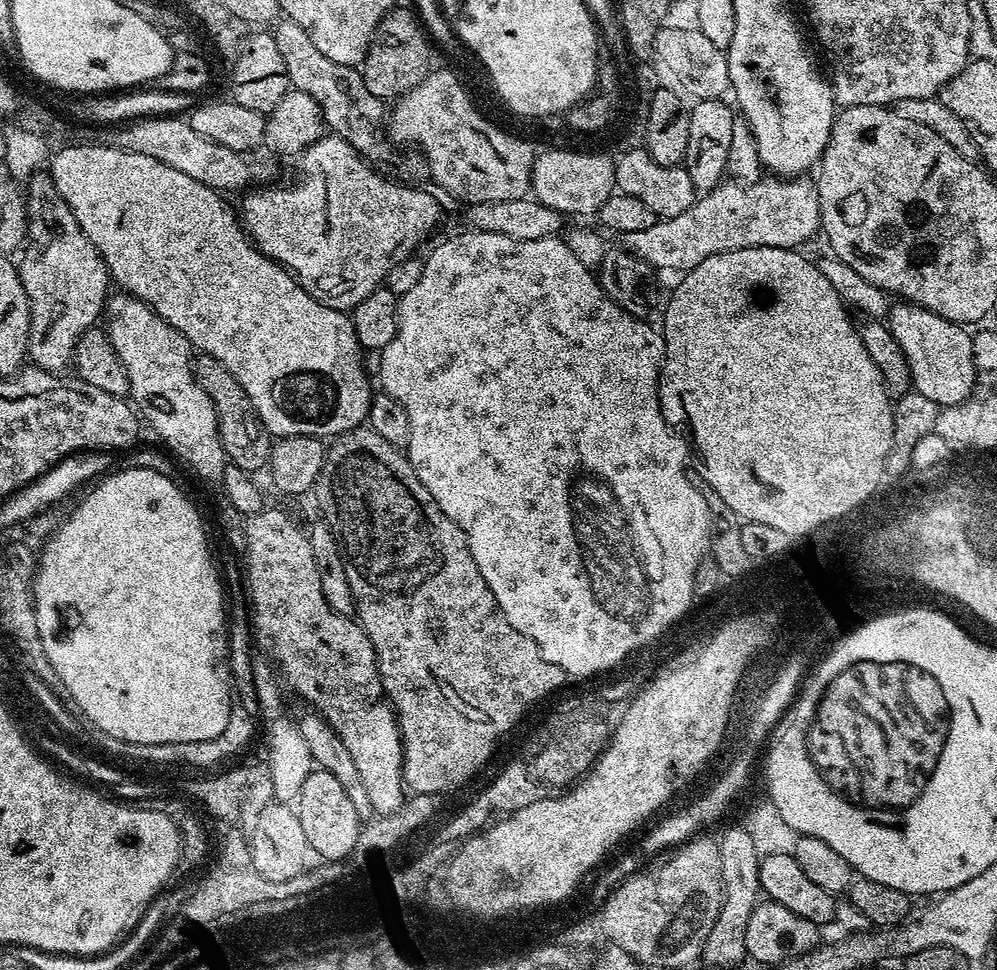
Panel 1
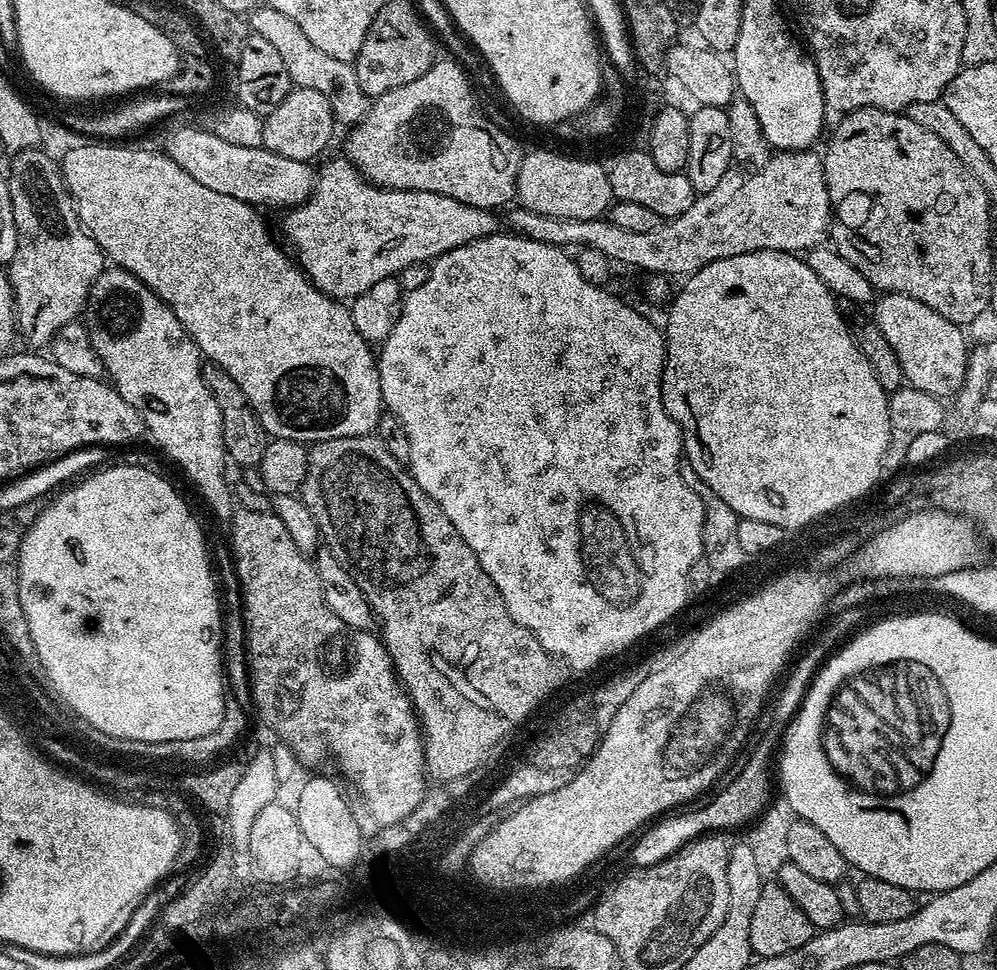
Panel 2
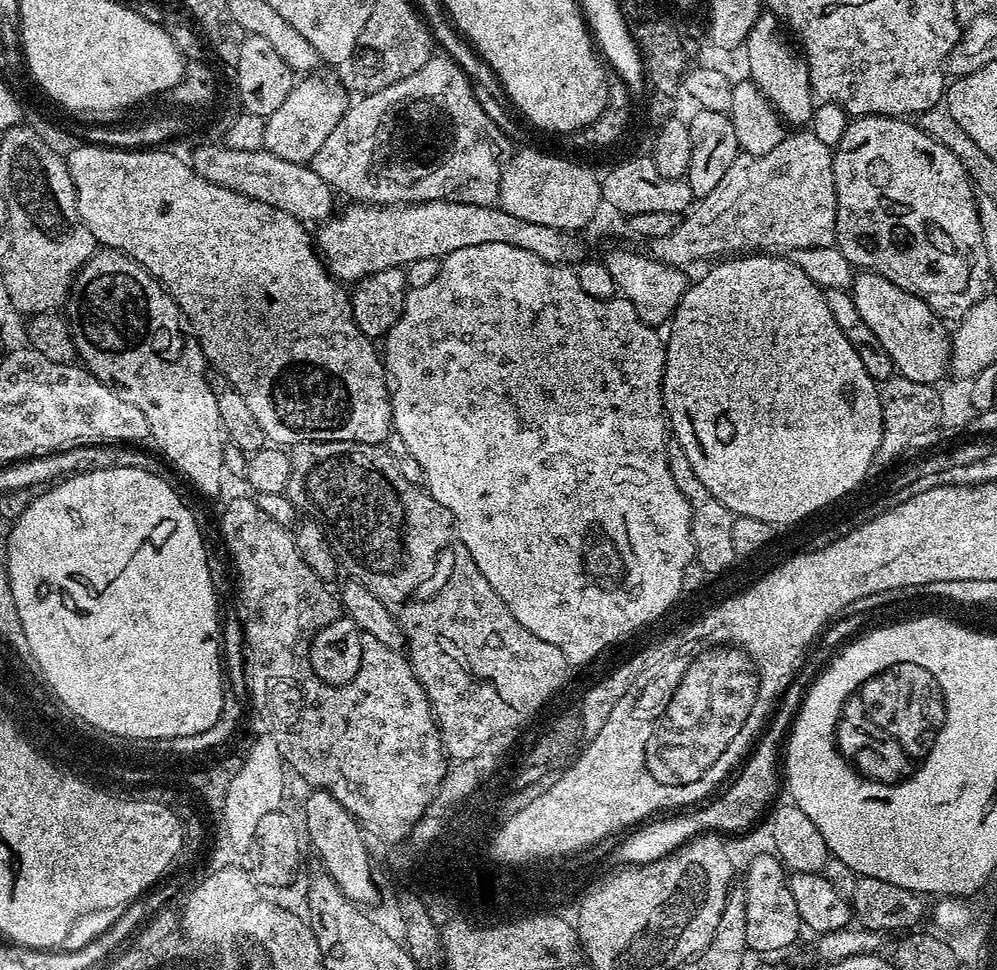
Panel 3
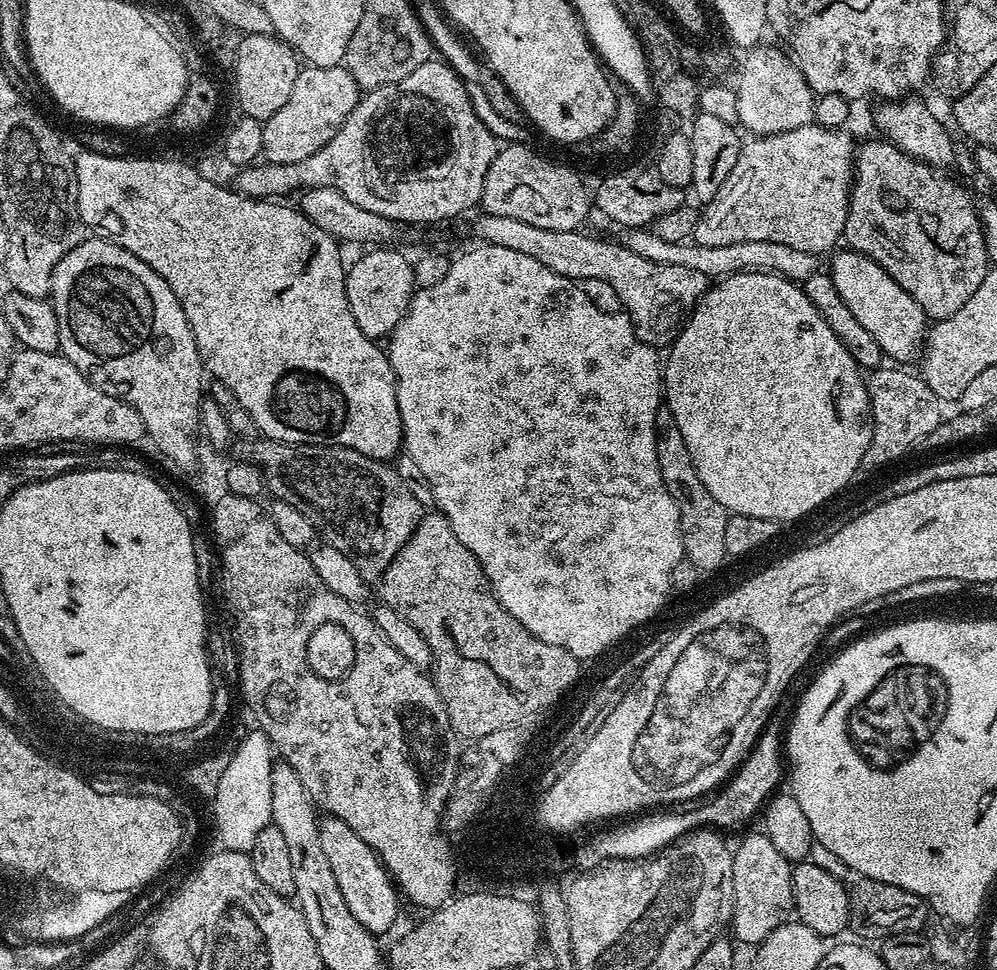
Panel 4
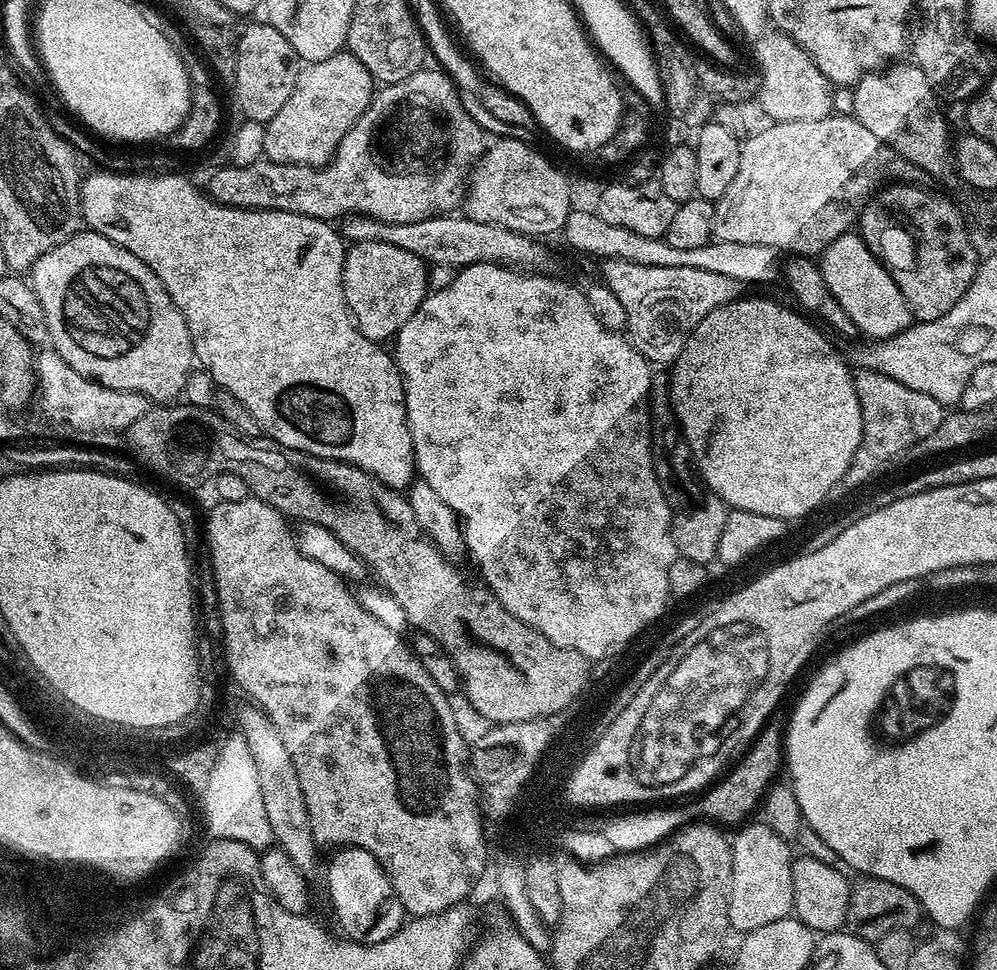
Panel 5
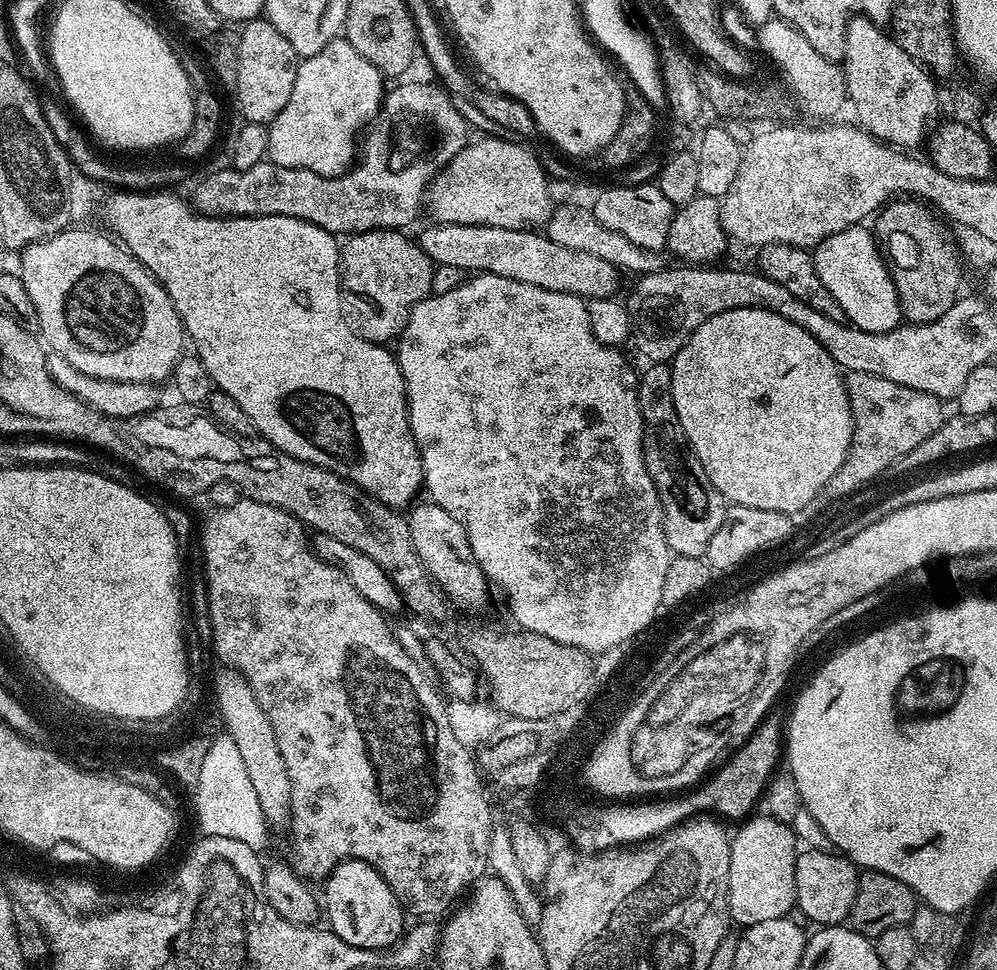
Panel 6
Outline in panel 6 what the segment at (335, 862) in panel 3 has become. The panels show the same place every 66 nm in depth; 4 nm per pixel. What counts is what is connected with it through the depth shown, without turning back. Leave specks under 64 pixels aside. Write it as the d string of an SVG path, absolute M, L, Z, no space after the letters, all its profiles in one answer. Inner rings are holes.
M343 860L327 877L324 886L322 908L326 913L326 924L335 936L342 938L342 942L355 948L381 950L388 947L391 949L403 937L406 913L390 886L386 886L382 874L378 874L378 870L366 862Z

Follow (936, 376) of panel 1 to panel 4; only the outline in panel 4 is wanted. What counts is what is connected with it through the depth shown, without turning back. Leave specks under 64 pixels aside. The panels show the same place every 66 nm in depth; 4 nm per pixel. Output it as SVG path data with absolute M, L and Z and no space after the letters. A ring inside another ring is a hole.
M853 250L837 251L831 257L830 275L834 286L838 286L838 294L842 294L842 302L846 307L874 334L874 342L884 352L885 357L892 362L904 362L914 348L919 349L926 336L926 317L922 306L894 282L894 278L876 261ZM840 252L840 253L839 253ZM837 255L837 256L836 256ZM836 256L836 257L835 257Z

